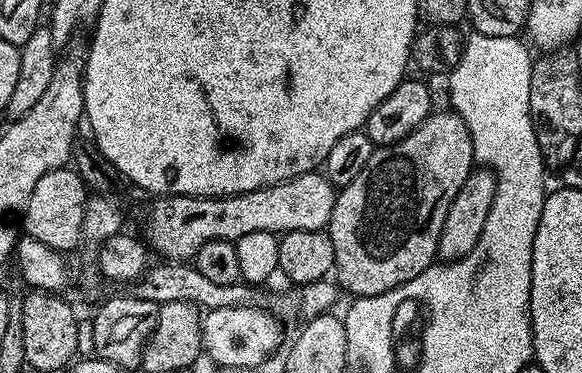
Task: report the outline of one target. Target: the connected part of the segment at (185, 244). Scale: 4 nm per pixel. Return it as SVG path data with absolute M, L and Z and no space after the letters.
M315 171L305 173L299 177L293 177L282 181L279 185L260 187L256 191L241 193L235 197L176 197L173 195L162 195L150 209L150 218L146 221L146 237L149 248L158 253L163 253L163 258L174 263L182 263L192 259L204 243L215 239L225 241L239 241L244 235L251 231L268 231L275 235L281 235L288 231L310 231L325 230L332 219L332 207L336 196L336 186L326 175Z

